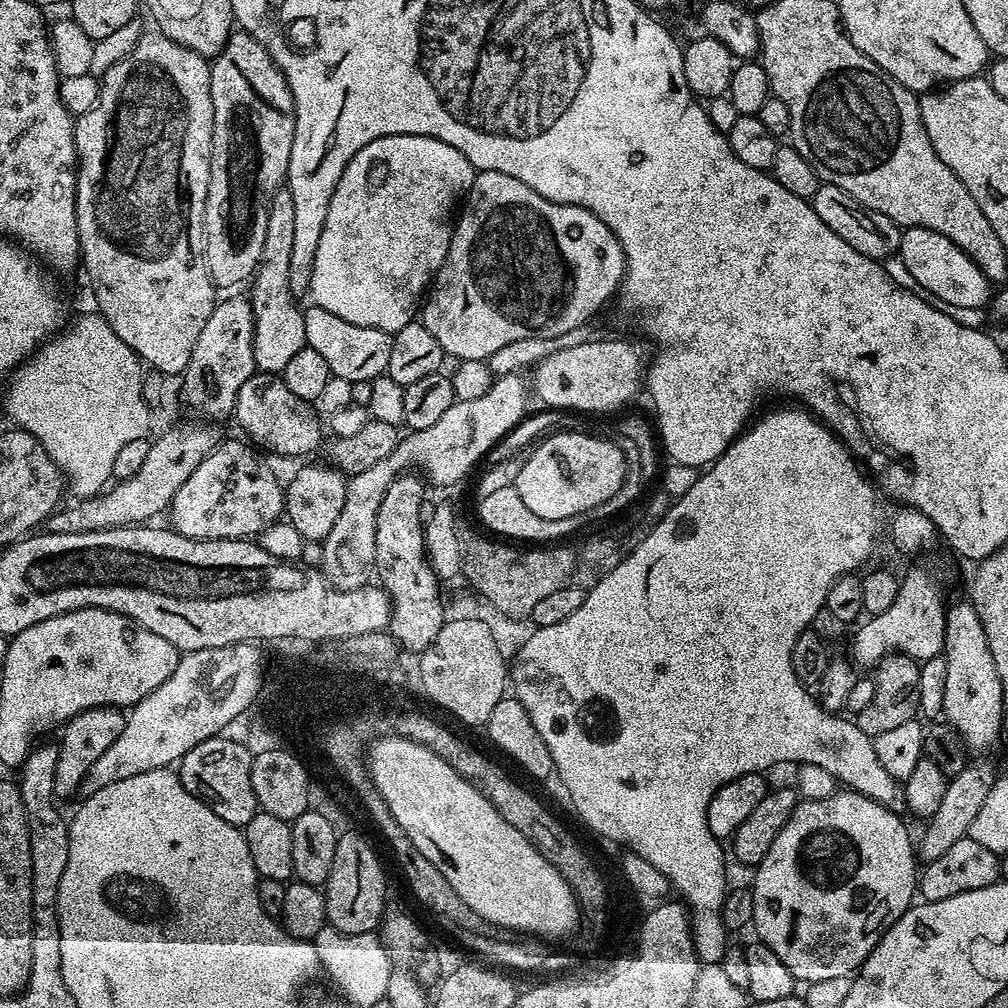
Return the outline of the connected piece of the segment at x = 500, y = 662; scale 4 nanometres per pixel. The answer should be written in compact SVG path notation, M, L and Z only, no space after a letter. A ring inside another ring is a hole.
M481 618L447 619L438 637L417 661L423 694L462 723L483 727L495 706L504 699L510 674L508 660L502 656L495 640L493 625Z

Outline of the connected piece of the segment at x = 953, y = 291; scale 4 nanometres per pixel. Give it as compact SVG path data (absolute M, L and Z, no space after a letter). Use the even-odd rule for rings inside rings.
M906 228L900 233L898 256L906 264L921 293L927 294L941 305L966 306L983 309L989 303L990 282L986 274L946 234L925 228Z

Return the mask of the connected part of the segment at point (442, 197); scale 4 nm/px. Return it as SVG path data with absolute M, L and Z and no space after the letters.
M383 136L362 146L342 170L330 198L330 210L326 210L326 226L322 238L318 238L314 274L310 277L311 303L354 322L354 326L370 326L389 334L413 323L412 315L417 315L422 297L450 250L458 205L472 188L477 171L466 154L429 136Z

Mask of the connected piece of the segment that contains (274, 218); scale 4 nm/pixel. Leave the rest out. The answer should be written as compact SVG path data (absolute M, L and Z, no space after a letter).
M282 186L271 198L268 208L266 235L263 243L260 261L256 271L253 273L250 285L252 288L248 293L251 302L252 313L255 315L255 334L252 349L257 369L261 373L278 374L285 368L288 361L300 352L307 344L305 342L305 320L303 311L297 306L295 295L289 289L289 266L291 247L294 246L294 200L286 186Z

